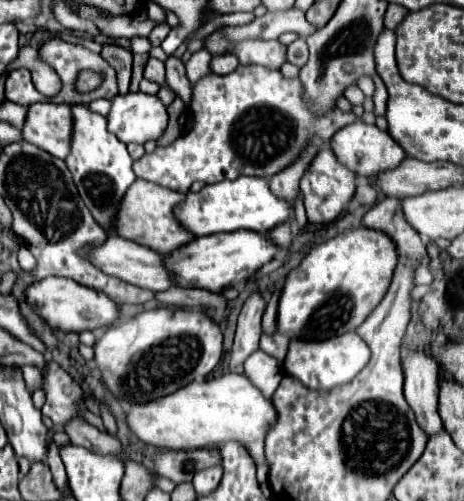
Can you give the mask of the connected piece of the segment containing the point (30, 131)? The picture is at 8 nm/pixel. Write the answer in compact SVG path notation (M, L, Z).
M31 104L23 138L41 150L65 160L71 152L73 114L65 104Z

